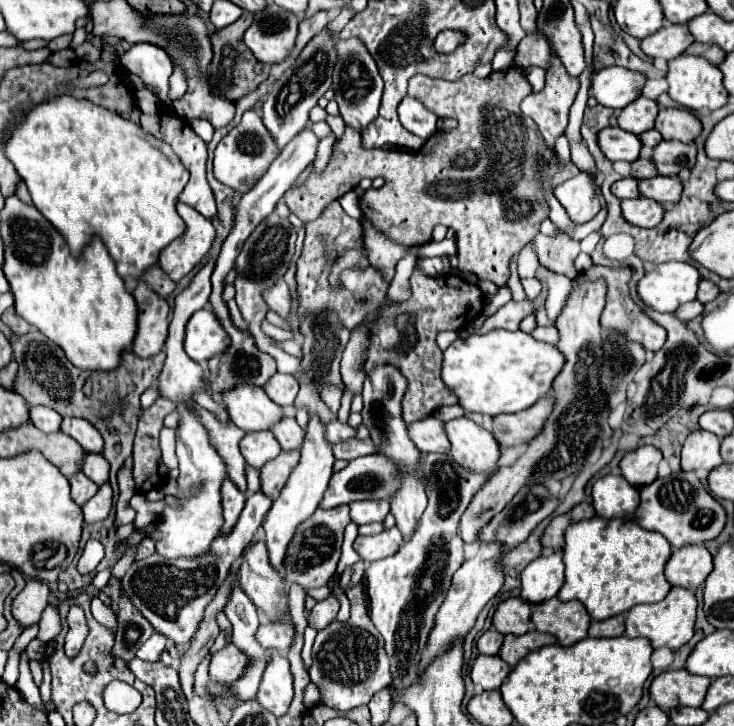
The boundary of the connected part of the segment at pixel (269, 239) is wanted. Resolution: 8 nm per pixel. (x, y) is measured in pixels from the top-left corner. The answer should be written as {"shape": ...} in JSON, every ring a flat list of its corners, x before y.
{"shape":[[275,213,271,217,267,217,253,233,251,237,243,243,243,249,239,251,239,257,235,259,235,269,237,269,237,277,235,277,235,301,237,301,237,307,243,315,243,319,249,323,251,331,253,331,253,337,255,337,255,343,261,351,269,353,275,357,277,361,277,369,281,373,291,373,295,377,301,377,303,375,303,369,301,369,301,359,285,353,281,347,275,345,275,341,263,333,261,329,261,323,269,311,265,299,263,299,263,291,271,289,287,271,289,267,289,261,295,253,295,239,297,239,297,231,293,229,293,225,289,223,289,219,283,219,283,217,277,217]]}

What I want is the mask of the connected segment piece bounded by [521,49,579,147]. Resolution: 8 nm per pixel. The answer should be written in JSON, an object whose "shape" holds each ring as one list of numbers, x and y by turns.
{"shape":[[551,49,551,61,549,61,549,67,547,67,547,81,545,81,545,87,539,91,539,93,531,93,523,103,521,103,521,111,531,117,543,139,547,141,549,147,555,145,555,139,557,135,561,135,567,127,567,115,569,115,569,109,575,101,575,95,579,91,579,77,571,77,565,69,563,69,563,63,559,61,557,53]]}

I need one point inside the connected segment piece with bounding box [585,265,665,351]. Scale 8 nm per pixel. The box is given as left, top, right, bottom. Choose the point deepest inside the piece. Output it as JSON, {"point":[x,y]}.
{"point":[622,314]}

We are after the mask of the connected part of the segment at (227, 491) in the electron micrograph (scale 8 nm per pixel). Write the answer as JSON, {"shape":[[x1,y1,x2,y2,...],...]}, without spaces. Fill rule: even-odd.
{"shape":[[225,477,221,485,221,503,223,503,223,517,225,517,225,525,221,531,229,533,245,505,245,495,237,489,237,485,229,477]]}

